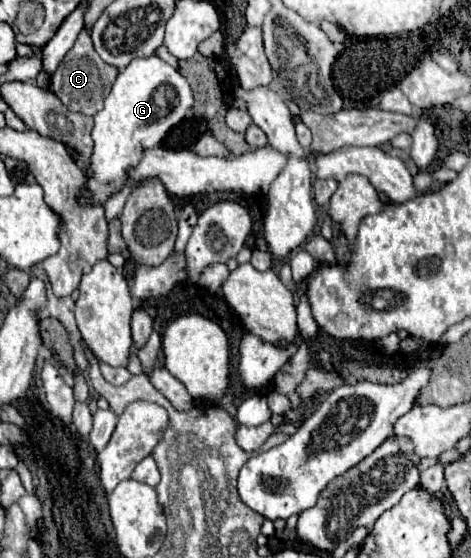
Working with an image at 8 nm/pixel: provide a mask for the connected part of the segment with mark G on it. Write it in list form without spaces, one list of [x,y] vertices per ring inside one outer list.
[[[159,56],[137,58],[121,70],[105,98],[103,112],[95,114],[95,126],[91,130],[95,144],[89,158],[91,176],[85,176],[89,198],[85,204],[105,204],[113,194],[117,194],[127,184],[129,170],[139,164],[143,152],[155,148],[165,134],[185,118],[191,106],[193,94],[187,80]]]

